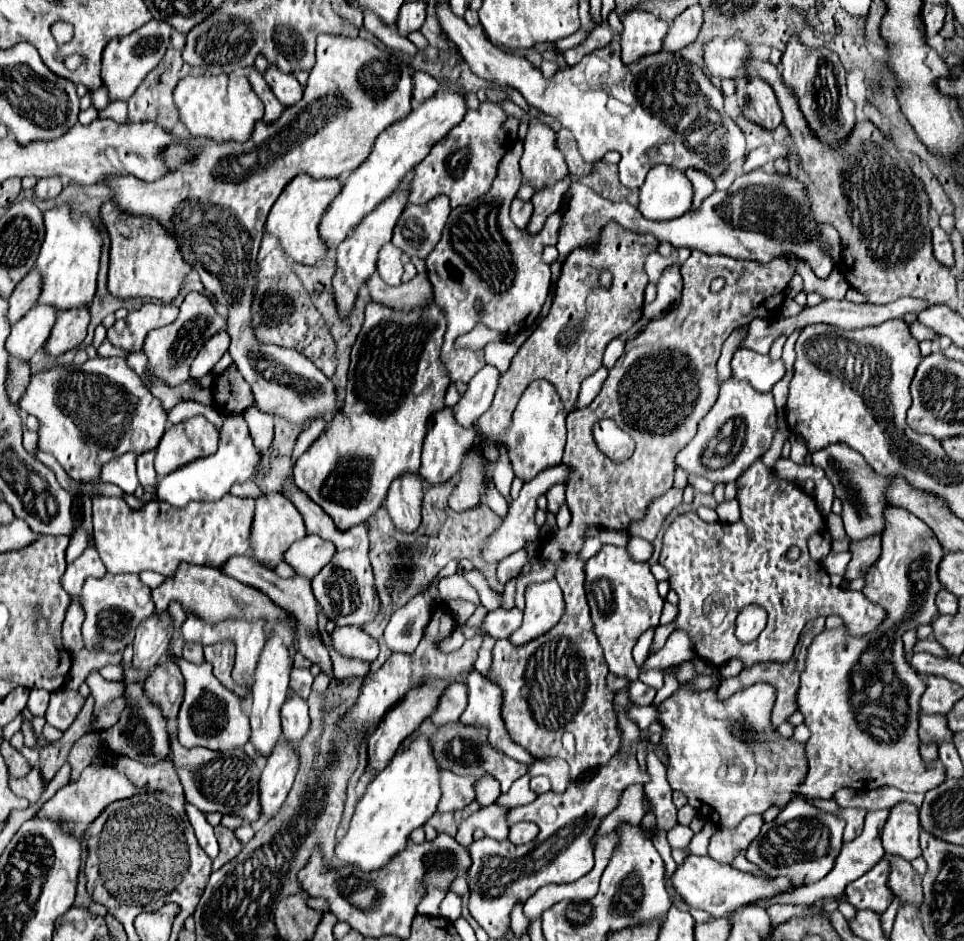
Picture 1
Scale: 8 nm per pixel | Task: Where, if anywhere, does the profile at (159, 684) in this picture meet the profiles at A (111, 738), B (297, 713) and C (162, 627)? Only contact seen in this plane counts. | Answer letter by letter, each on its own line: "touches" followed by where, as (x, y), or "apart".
A: touches (155, 704)
B: apart
C: touches (159, 661)

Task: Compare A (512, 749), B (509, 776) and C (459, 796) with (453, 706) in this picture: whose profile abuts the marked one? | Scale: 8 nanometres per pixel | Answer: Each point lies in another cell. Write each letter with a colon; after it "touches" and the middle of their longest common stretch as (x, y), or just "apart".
A: touches (467, 702)
B: touches (442, 724)
C: apart

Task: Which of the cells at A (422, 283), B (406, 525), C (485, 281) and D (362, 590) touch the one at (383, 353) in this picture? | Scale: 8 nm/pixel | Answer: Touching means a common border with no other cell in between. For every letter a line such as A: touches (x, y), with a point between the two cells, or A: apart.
A: touches (400, 309)
B: touches (396, 479)
C: touches (443, 340)
D: touches (322, 508)

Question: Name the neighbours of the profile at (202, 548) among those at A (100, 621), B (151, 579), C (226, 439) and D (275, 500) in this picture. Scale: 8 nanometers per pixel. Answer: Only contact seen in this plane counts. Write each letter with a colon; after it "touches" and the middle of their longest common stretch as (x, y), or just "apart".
A: touches (122, 573)
B: touches (154, 571)
C: touches (191, 501)
D: touches (250, 527)

